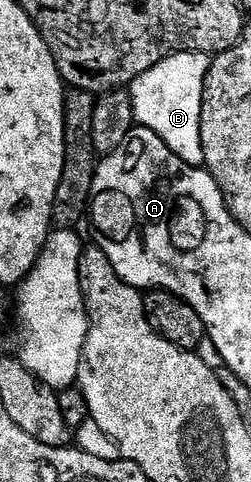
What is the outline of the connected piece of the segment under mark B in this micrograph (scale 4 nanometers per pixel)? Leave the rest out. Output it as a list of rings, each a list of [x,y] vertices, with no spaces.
[[[176,52],[149,68],[149,72],[145,72],[129,87],[136,123],[157,132],[157,136],[165,140],[174,154],[192,164],[203,162],[201,116],[211,64],[212,59],[206,54]]]

